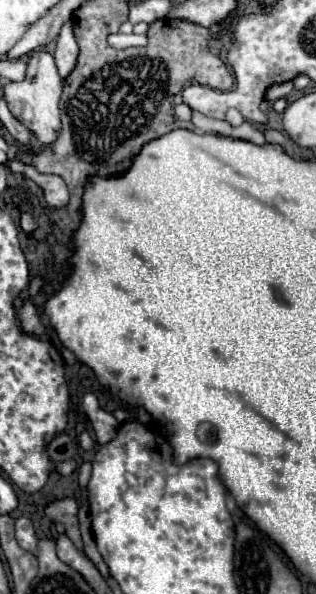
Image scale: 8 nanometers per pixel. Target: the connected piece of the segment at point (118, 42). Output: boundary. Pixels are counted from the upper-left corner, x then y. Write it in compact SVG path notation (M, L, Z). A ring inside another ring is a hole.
M109 34L107 36L109 46L117 48L117 50L125 50L131 46L145 46L147 44L147 36L137 36L137 34Z

